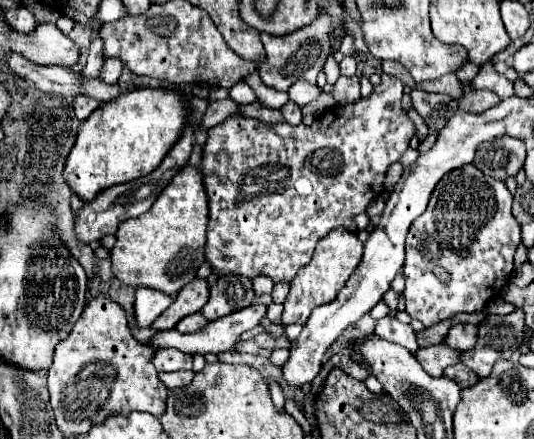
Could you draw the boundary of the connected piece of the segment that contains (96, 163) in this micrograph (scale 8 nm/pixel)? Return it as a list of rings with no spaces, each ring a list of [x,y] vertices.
[[[140,87],[102,103],[82,121],[62,177],[82,201],[92,201],[102,189],[148,175],[178,141],[186,119],[188,111],[182,105],[182,93],[172,89]]]

